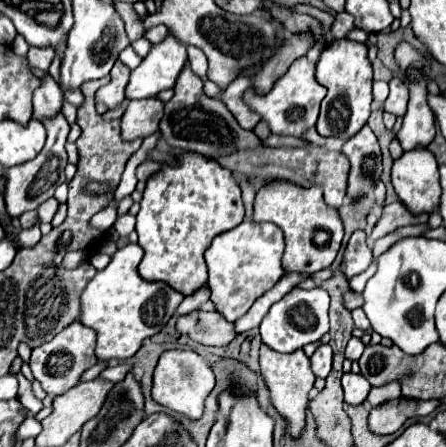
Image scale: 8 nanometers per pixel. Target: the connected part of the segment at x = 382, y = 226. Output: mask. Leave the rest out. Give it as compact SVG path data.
M395 201L395 203L383 207L383 215L373 229L373 237L377 239L377 237L383 237L383 235L395 231L397 227L427 223L427 221L429 221L429 215L411 215L411 211L407 211L407 207L403 207L403 203Z

